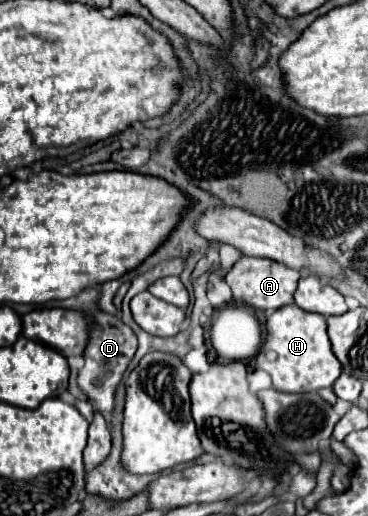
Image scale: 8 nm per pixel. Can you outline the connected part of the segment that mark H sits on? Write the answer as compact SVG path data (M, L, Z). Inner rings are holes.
M285 305L267 317L267 339L255 357L257 367L267 371L273 387L285 393L309 393L331 387L341 375L341 363L331 351L325 317L307 313L297 305Z

